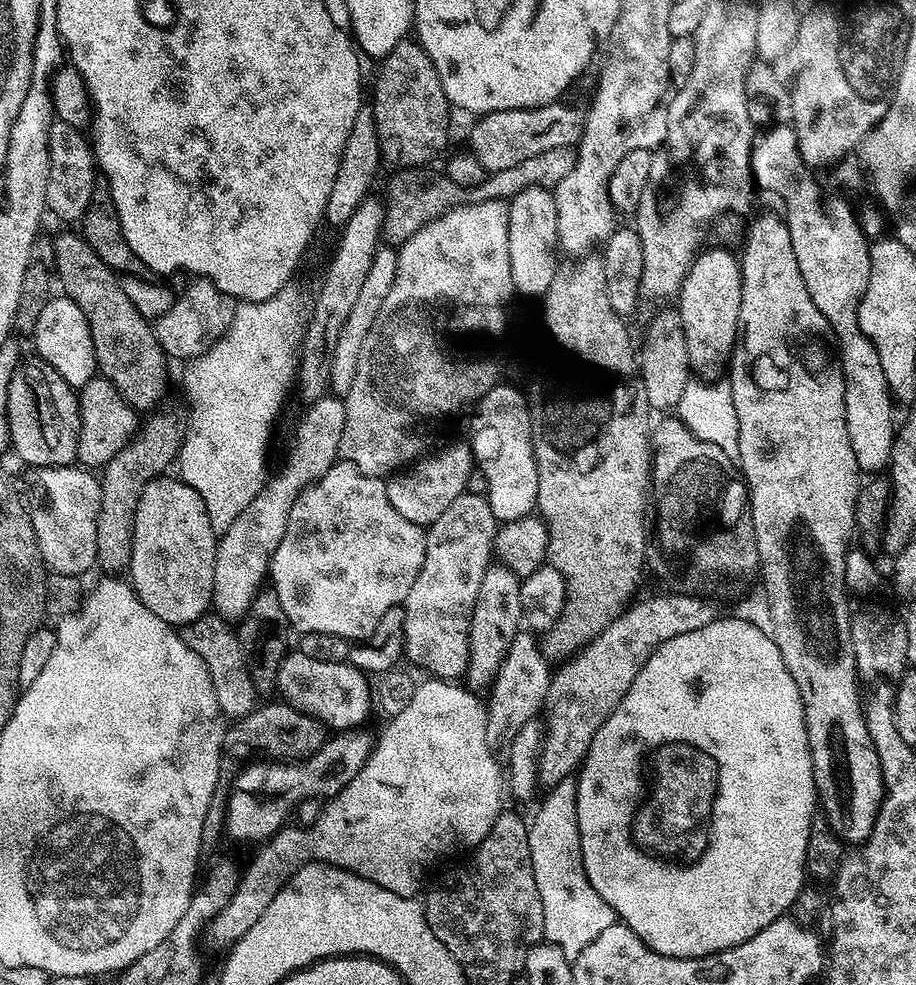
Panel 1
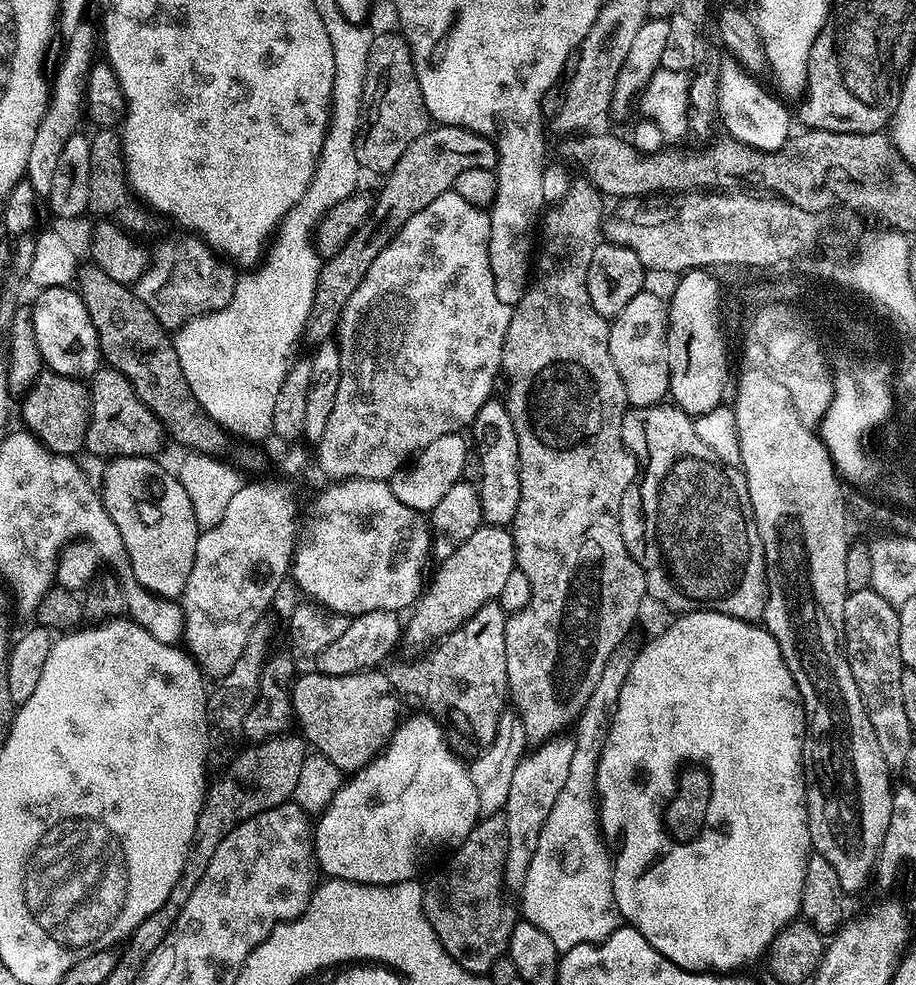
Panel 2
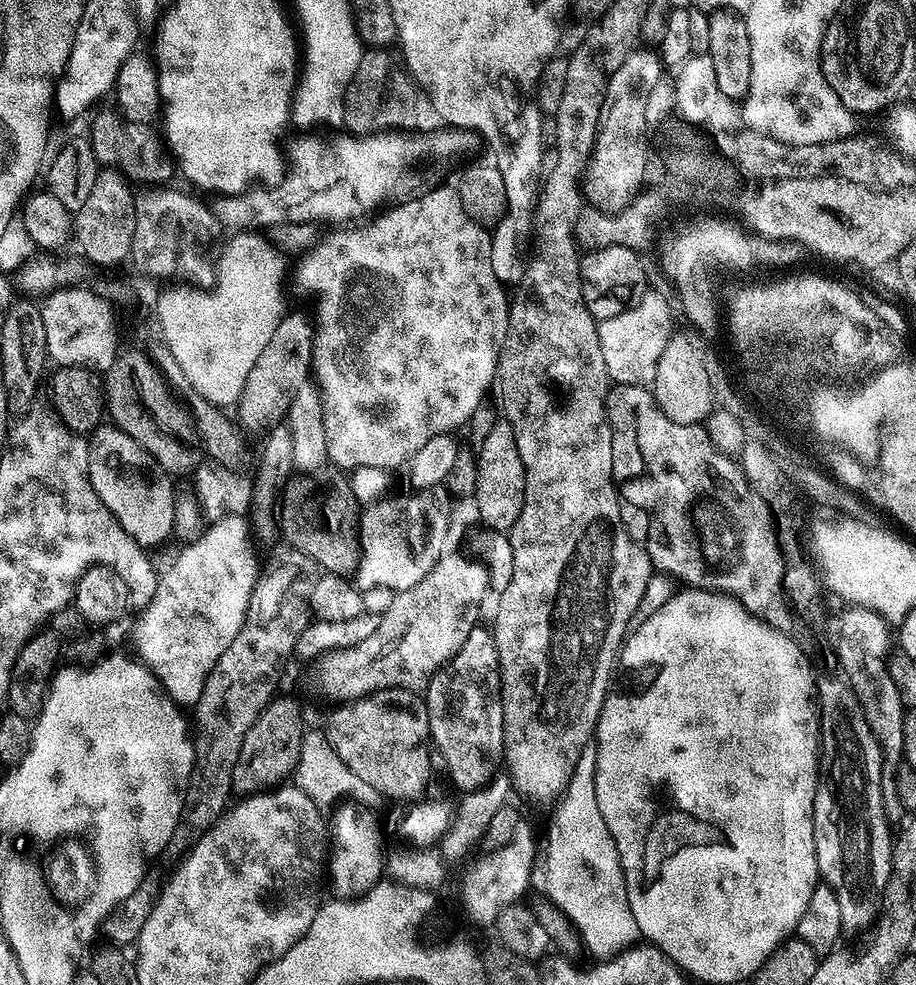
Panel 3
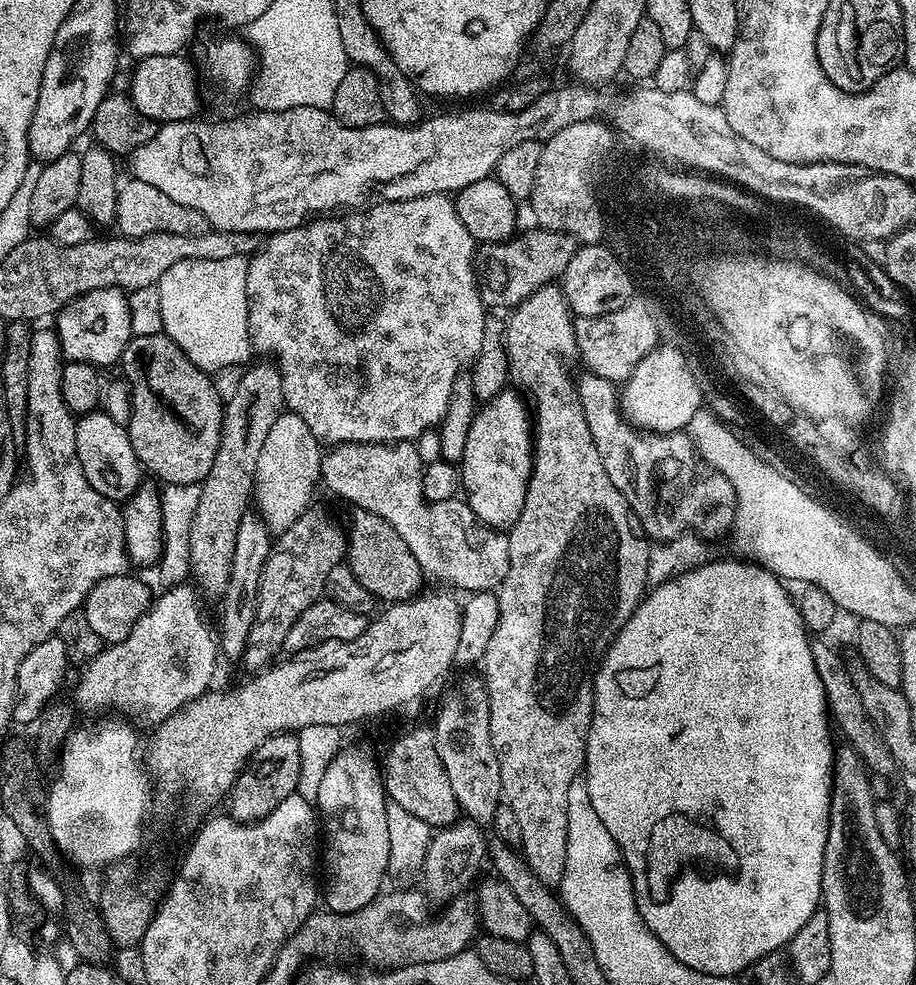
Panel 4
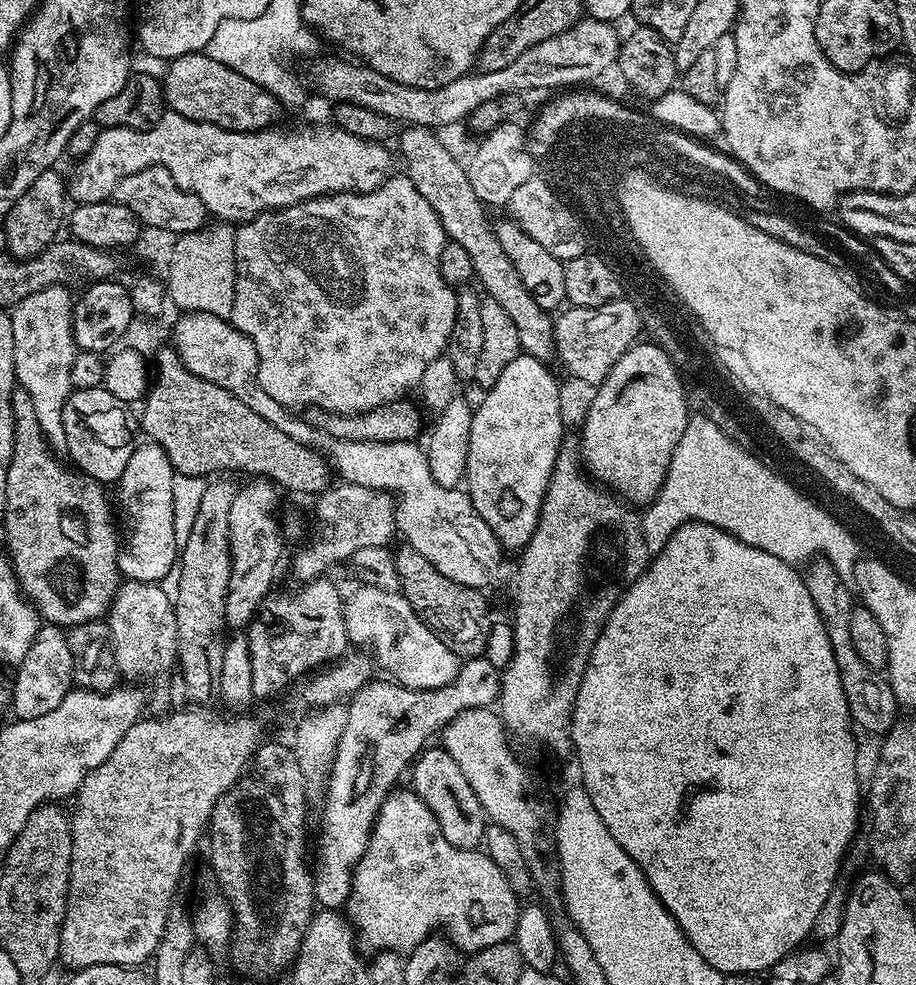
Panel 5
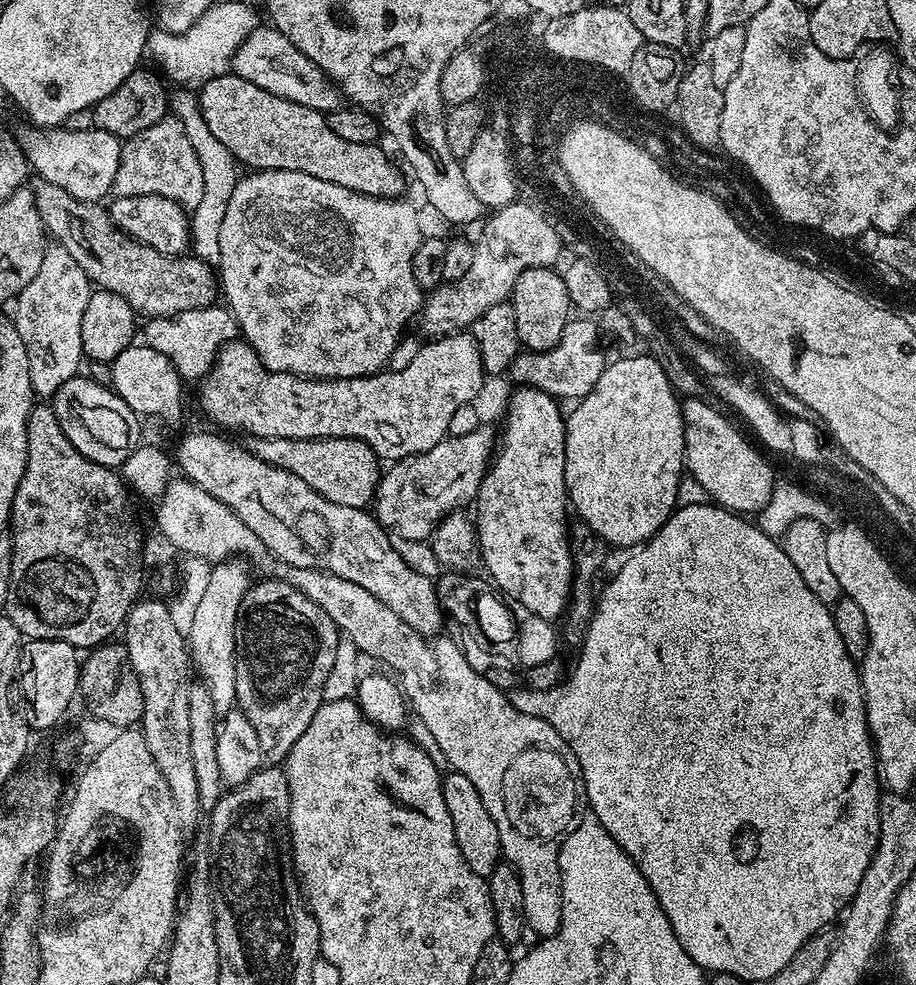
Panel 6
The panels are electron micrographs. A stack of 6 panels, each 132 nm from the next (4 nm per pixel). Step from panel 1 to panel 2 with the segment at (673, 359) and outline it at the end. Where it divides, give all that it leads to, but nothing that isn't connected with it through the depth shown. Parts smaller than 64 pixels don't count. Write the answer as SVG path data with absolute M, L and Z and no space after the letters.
M645 290L634 294L634 298L630 298L630 302L626 302L626 306L622 306L622 310L617 316L611 317L608 333L610 334L610 358L614 358L614 366L618 370L618 374L622 378L622 382L626 386L626 396L629 405L633 408L645 408L646 406L654 406L661 403L669 395L669 344L668 344L668 306L665 297L660 297L658 293Z

